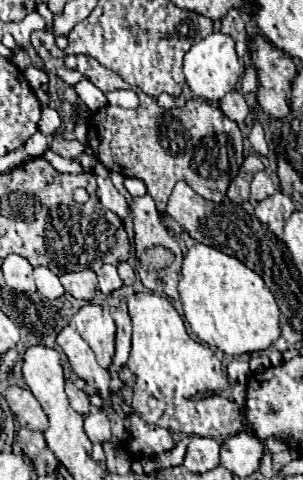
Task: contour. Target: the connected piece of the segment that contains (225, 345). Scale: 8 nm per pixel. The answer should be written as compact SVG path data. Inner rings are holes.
M195 244L183 260L183 278L179 282L185 318L193 334L229 356L241 356L267 350L279 336L279 306L265 286L263 278L243 262L211 246Z

